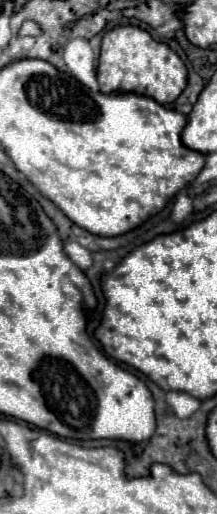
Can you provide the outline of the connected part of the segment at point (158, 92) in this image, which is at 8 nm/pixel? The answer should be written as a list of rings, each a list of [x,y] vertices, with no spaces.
[[[117,26],[103,36],[97,80],[103,94],[135,92],[149,96],[159,104],[171,104],[187,84],[187,68],[167,44],[153,42],[149,32],[135,26]]]

